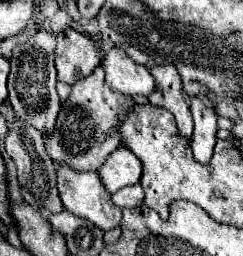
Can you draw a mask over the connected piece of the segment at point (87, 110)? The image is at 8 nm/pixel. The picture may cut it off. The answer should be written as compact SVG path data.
M97 66L91 76L81 78L73 84L73 90L69 98L63 102L63 108L57 116L57 124L53 132L43 132L45 152L47 156L57 164L69 164L71 168L77 168L77 172L89 172L99 170L105 158L119 148L119 136L115 128L123 122L133 106L129 96L123 96L119 92L113 92L105 84L103 68Z

